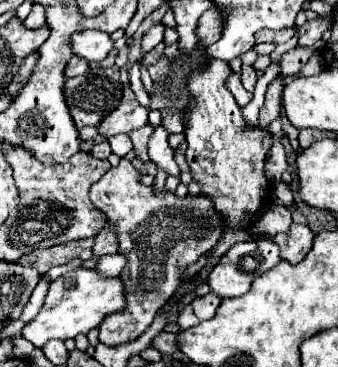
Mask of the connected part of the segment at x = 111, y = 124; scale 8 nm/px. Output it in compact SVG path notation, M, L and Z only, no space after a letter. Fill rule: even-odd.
M124 85L123 101L119 103L119 109L115 109L115 113L111 113L111 117L107 117L103 125L99 125L99 133L103 137L113 137L119 133L131 133L135 129L141 129L147 123L149 111L151 109L143 107L137 101L130 85Z

